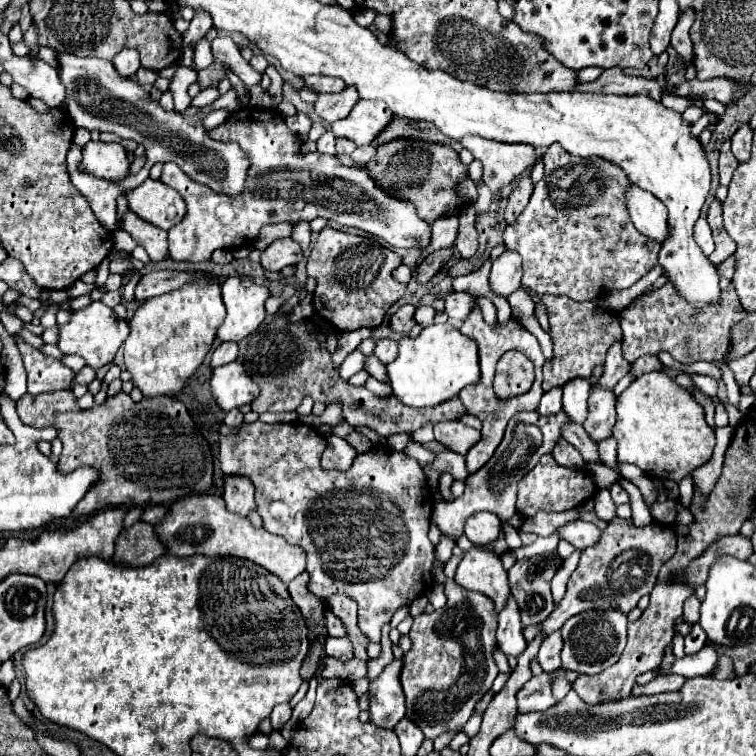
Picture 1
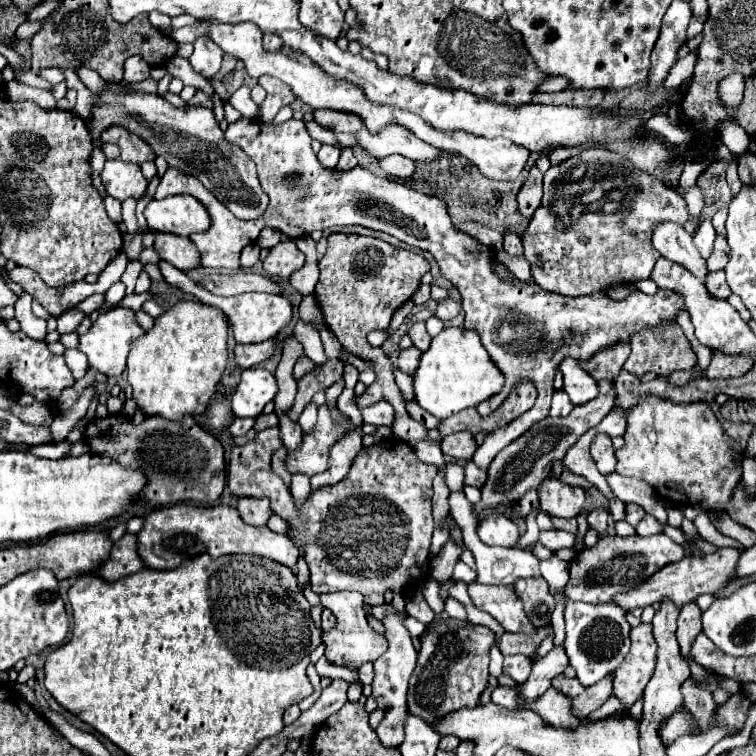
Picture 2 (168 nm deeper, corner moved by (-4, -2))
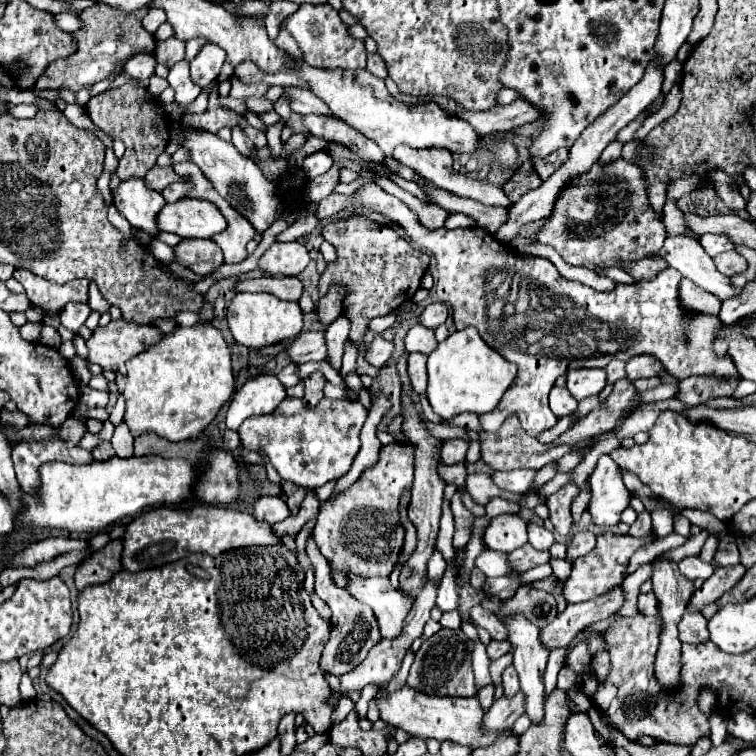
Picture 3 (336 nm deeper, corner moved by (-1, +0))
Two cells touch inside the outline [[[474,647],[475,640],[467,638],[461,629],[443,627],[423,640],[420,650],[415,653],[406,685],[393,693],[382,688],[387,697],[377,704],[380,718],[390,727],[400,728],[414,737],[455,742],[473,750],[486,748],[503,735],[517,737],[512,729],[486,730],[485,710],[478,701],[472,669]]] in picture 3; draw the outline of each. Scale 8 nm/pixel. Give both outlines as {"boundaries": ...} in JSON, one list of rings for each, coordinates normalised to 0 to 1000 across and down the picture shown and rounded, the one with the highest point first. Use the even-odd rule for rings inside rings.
{"boundaries":[[[[585,831],[569,844],[558,848],[556,860],[549,865],[548,877],[544,880],[537,906],[558,918],[578,919],[581,922],[631,921],[627,885],[624,885],[624,868],[628,847],[618,844],[612,833]]],[[[538,906],[520,917],[512,917],[508,910],[505,910],[505,914],[512,922],[509,927],[499,931],[503,939],[503,950],[512,955],[516,962],[529,963],[548,975],[574,978],[579,981],[602,981],[604,985],[623,988],[623,991],[630,992],[630,989],[648,987],[665,972],[685,974],[677,964],[643,966],[640,959],[642,939],[635,933],[631,921],[620,923],[581,922],[578,919],[558,918],[558,914],[548,913]]]]}

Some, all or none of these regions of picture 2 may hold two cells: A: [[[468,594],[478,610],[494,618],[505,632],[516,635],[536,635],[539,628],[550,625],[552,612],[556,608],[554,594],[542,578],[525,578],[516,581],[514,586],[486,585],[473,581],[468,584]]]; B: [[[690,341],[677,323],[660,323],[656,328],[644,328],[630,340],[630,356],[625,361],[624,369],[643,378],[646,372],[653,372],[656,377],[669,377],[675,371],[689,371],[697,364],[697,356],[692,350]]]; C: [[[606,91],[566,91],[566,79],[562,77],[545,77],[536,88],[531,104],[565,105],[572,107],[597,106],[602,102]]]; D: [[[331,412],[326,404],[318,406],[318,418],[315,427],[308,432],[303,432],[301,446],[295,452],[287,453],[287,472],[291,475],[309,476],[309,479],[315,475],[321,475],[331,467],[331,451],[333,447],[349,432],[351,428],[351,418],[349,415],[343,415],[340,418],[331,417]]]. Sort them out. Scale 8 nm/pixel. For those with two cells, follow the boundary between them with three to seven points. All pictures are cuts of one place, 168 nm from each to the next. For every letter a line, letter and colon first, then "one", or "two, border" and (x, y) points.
A: two, border (514, 586), (513, 589), (523, 605), (526, 616), (538, 628)
B: one
C: two, border (565, 89), (550, 92), (536, 93)
D: one

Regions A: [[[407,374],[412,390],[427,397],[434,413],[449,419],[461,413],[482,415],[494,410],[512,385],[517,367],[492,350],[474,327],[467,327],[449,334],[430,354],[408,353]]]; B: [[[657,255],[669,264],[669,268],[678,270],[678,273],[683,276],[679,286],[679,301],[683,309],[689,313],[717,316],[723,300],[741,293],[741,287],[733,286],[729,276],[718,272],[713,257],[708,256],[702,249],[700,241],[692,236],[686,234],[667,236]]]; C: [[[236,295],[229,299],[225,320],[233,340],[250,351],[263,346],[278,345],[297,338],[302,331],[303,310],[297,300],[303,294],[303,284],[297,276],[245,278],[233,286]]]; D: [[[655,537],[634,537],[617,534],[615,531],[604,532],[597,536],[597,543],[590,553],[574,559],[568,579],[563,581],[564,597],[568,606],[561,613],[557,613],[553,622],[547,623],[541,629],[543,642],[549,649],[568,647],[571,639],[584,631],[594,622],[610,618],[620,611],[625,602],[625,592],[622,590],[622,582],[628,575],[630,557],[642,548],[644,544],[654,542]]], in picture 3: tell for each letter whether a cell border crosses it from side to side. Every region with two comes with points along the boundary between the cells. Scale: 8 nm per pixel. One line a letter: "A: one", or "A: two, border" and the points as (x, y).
A: two, border (427, 354), (426, 374), (425, 394)
B: two, border (683, 278), (690, 279), (707, 292), (713, 293), (721, 301)
C: two, border (236, 293), (239, 291), (266, 292), (280, 299), (296, 301)
D: two, border (619, 585), (592, 599), (568, 603)

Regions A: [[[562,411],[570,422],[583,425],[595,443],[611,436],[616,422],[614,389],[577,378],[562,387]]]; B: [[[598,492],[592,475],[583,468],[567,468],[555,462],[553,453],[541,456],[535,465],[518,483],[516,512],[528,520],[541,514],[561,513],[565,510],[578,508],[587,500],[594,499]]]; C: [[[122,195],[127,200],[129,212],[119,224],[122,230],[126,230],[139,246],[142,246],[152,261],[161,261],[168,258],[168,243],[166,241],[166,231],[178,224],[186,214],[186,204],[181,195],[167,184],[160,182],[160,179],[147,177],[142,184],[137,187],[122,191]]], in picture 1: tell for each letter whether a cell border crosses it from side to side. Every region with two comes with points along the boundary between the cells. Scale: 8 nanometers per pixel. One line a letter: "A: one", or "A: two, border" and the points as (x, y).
A: two, border (590, 382), (587, 399), (588, 414), (583, 425)
B: one
C: two, border (130, 211), (148, 221), (165, 231)

